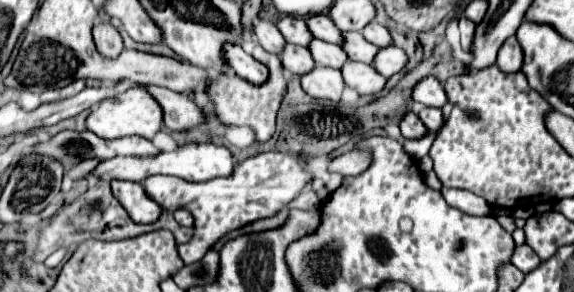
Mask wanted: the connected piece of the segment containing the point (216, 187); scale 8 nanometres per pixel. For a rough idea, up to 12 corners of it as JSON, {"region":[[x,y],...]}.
{"region":[[264,152],[230,178],[140,184],[162,208],[194,216],[182,262],[226,232],[276,214],[312,176],[294,156]]}

